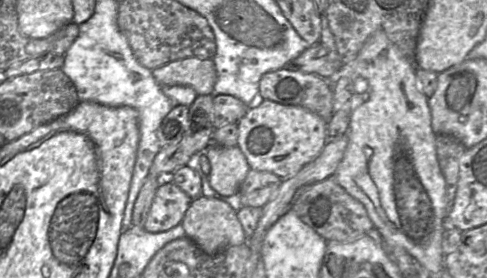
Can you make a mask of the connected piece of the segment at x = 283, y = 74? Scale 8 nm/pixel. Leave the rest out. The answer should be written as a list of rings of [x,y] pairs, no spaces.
[[[280,68],[266,72],[259,83],[259,96],[285,105],[302,106],[319,116],[327,123],[333,116],[333,92],[323,77],[292,68]]]

